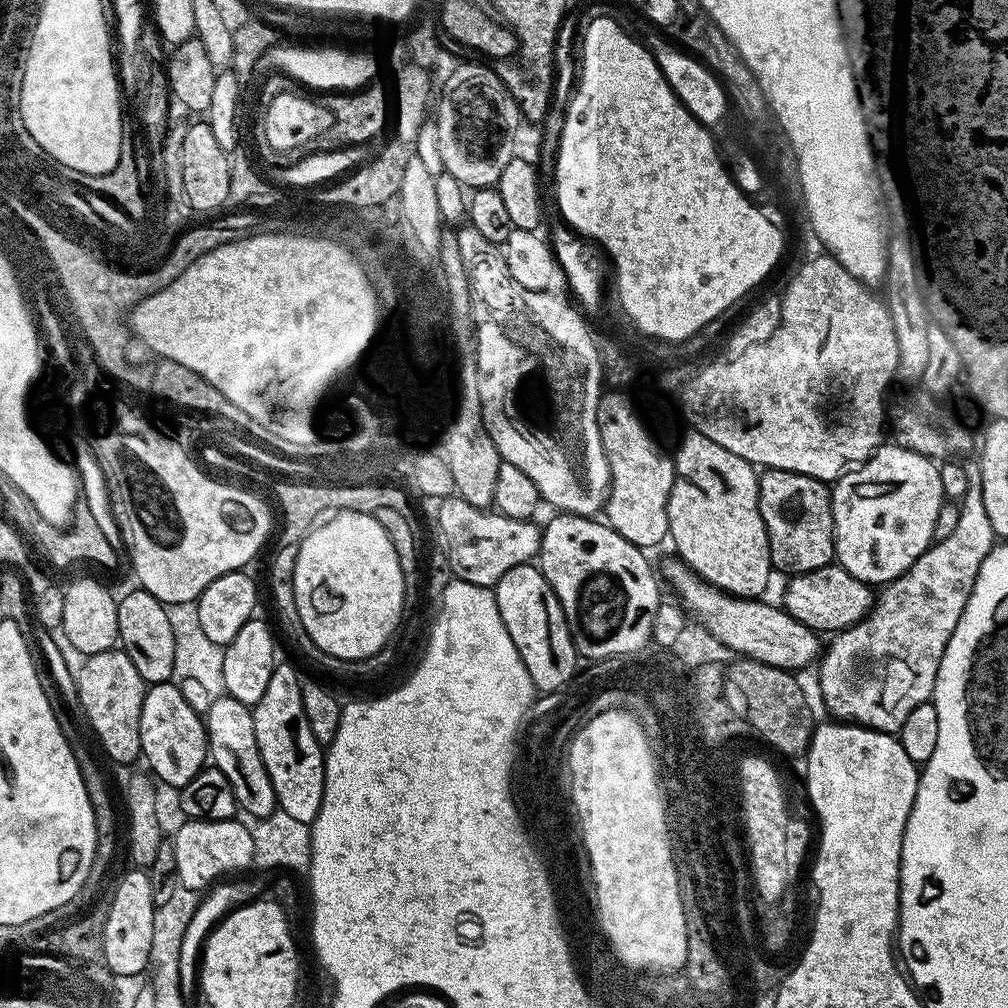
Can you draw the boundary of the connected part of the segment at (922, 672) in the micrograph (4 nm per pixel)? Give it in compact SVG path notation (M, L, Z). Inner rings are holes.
M979 460L975 464L968 464L966 482L965 494L958 500L958 523L951 535L929 544L926 551L898 579L879 589L868 615L844 631L835 633L829 639L832 640L829 644L827 641L818 660L820 696L825 706L836 715L833 717L837 721L896 734L914 706L922 706L932 700L946 642L950 642L950 634L954 634L954 626L958 626L958 618L962 618L962 610L966 610L966 602L974 590L974 582L986 554L990 554L993 544L998 540L994 526L990 526L990 517L986 515Z

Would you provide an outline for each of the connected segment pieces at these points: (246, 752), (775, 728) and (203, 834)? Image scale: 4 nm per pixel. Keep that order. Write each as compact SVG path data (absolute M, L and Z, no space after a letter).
M227 694L217 695L206 714L206 731L211 763L218 770L222 770L226 778L230 778L230 786L234 786L234 798L239 811L249 812L249 817L258 820L277 811L274 786L270 782L270 774L266 774L266 766L260 757L254 734L252 708Z
M737 657L729 663L726 676L731 685L733 682L744 696L746 706L744 716L749 727L751 729L753 727L766 743L780 753L786 756L803 757L812 740L816 718L812 716L808 700L793 677L795 675L787 669L772 667L756 659Z
M236 818L222 822L188 820L177 830L174 839L176 874L183 887L204 890L215 885L221 878L231 877L231 872L253 867L254 838L250 838L249 825L239 824L238 821Z

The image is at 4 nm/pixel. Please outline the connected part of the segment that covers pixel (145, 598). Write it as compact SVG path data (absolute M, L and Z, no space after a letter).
M143 590L128 592L119 597L118 644L127 654L146 685L166 684L173 679L174 630L170 630L168 608L154 594Z

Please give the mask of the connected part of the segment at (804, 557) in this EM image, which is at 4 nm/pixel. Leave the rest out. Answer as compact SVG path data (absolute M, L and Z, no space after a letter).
M766 468L758 476L758 510L766 526L770 542L770 558L777 573L788 572L789 577L800 576L803 572L825 568L833 563L836 555L836 535L832 517L832 494L823 480L815 480L806 474L787 472L781 468Z

